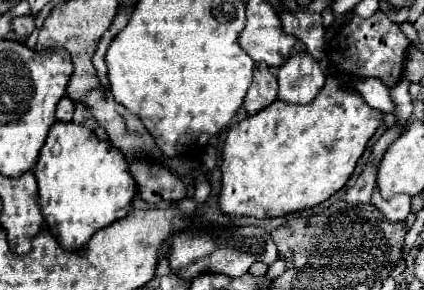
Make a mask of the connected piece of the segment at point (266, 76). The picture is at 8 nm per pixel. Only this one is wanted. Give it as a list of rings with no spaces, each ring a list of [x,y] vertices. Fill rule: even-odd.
[[[256,65],[254,81],[252,81],[252,85],[250,85],[248,93],[246,93],[244,103],[252,103],[250,97],[260,97],[256,107],[264,109],[264,107],[268,107],[276,99],[276,93],[278,93],[278,81],[272,75],[272,71],[266,65]],[[262,103],[266,103],[266,105],[262,105]]]

